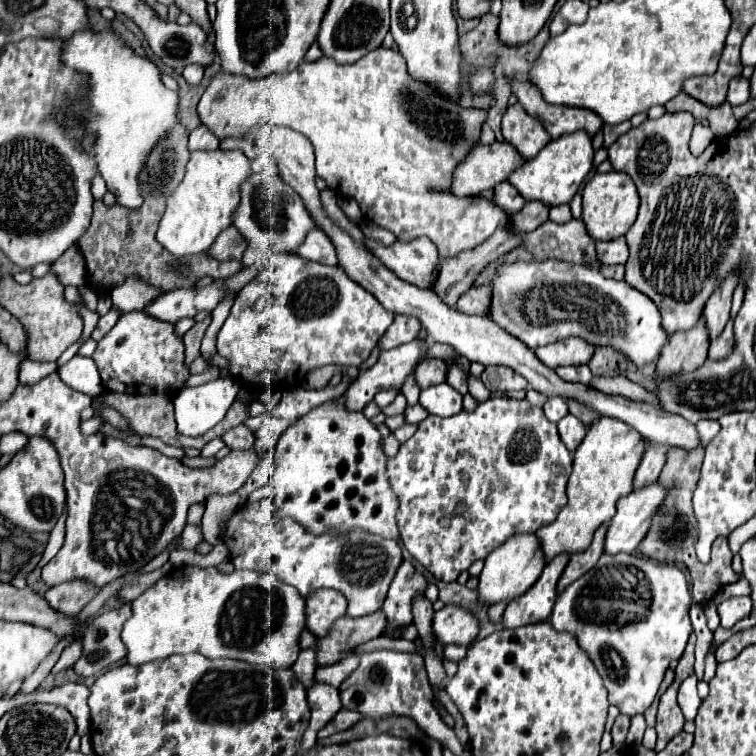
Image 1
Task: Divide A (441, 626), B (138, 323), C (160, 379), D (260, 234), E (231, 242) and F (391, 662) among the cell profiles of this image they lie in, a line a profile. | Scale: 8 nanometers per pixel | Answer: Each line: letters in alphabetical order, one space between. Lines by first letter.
A
B C
D
E
F

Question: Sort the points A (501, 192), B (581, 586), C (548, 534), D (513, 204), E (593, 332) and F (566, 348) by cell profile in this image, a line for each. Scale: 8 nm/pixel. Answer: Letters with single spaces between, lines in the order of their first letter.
A D
B
C
E
F

